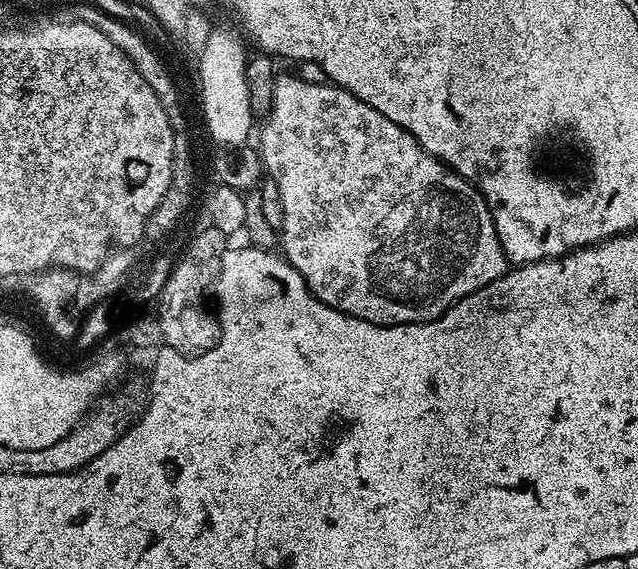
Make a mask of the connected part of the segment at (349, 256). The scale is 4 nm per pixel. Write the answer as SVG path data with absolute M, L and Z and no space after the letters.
M297 74L286 75L275 78L274 81L274 100L270 106L270 114L265 116L262 127L262 147L260 146L260 163L264 168L265 174L269 178L276 181L276 185L280 189L280 201L284 205L284 225L280 228L280 251L293 267L304 277L304 281L310 287L310 294L315 295L321 303L326 303L330 307L334 307L337 311L343 311L346 315L351 315L357 319L363 319L369 323L375 323L377 327L394 327L397 323L429 323L439 319L449 307L454 306L459 299L463 299L465 295L476 293L484 285L488 285L492 281L496 281L508 270L508 260L505 251L502 250L502 243L498 240L498 234L494 228L494 218L492 213L486 208L486 199L482 196L482 192L464 176L458 175L453 168L447 166L442 160L437 159L432 153L425 151L424 148L416 141L416 137L412 137L412 133L408 133L400 125L396 125L396 121L388 121L388 117L384 117L384 113L380 113L376 109L372 109L372 105L368 105L364 101L360 101L350 92L345 91L337 85L309 84L308 81L299 78Z

